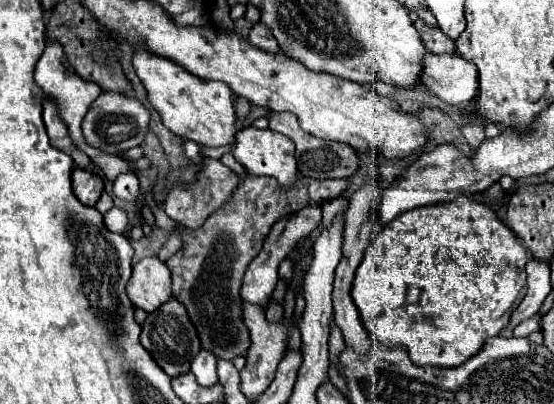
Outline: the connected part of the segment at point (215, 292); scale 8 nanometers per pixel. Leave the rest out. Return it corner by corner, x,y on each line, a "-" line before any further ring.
249,175
249,177
245,177
245,181
241,181
241,185
233,193
231,201
223,209
215,211
201,227
183,229
179,233
183,245
177,253
173,253
167,259
167,267
171,269
173,297
185,305
187,315
197,329
197,335
201,339
203,349
213,353
217,359
227,359
227,361
233,361
239,355
247,355
251,339
249,339
249,329
243,323
243,299
241,299
239,291
241,291
243,275
245,275
249,263
259,255
269,231
273,229
273,225
283,215
295,213
309,203
323,205
323,203
339,197
347,187
349,187
347,179
343,179
343,181
337,181
337,179
307,179
307,177
299,175
293,189
283,193
281,189
277,189
277,185
275,185
275,181
271,181
271,177
251,177

